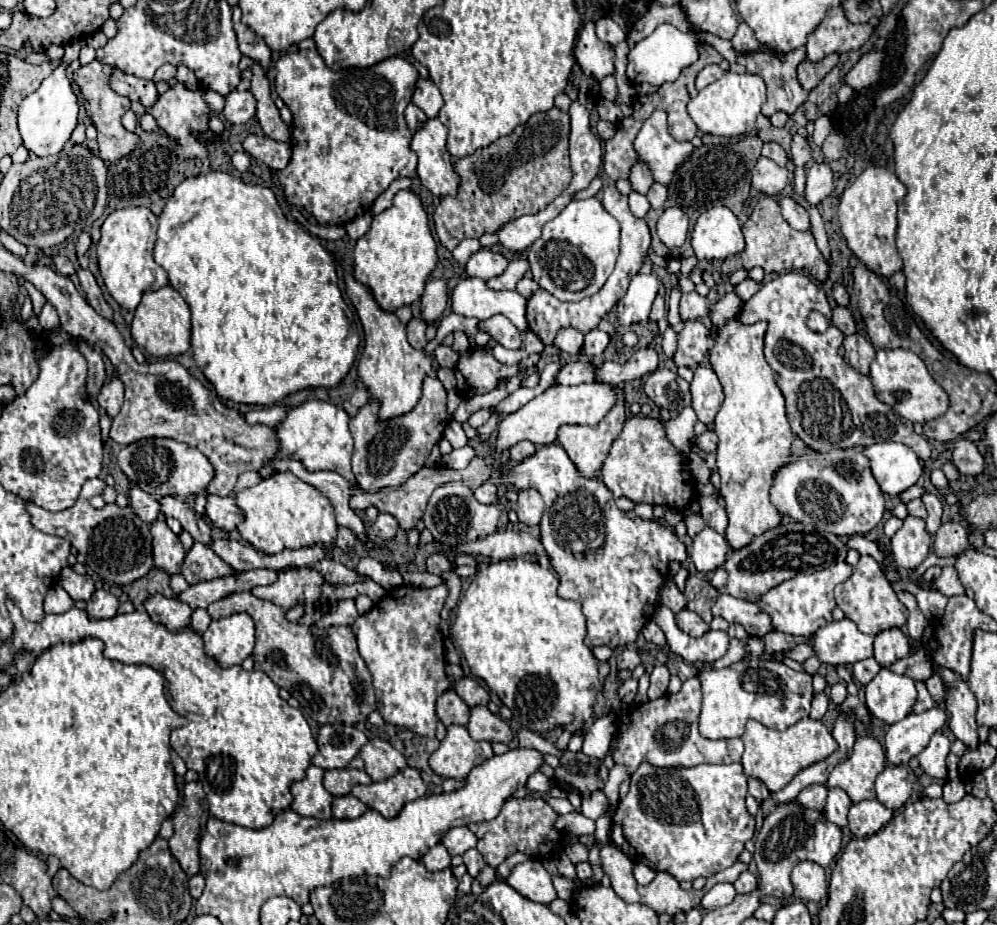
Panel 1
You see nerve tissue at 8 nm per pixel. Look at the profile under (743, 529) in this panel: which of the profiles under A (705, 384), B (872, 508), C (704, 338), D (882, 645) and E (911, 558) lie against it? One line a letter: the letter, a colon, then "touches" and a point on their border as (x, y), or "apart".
A: touches (723, 392)
B: touches (772, 486)
C: touches (714, 341)
D: apart
E: apart

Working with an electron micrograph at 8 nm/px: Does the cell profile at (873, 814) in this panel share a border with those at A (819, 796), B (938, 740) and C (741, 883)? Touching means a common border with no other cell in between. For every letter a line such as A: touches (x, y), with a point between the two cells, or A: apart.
A: apart
B: apart
C: apart

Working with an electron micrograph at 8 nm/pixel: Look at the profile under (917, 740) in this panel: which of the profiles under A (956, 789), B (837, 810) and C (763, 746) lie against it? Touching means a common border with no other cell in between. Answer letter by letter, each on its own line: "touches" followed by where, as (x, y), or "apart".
A: apart
B: apart
C: apart

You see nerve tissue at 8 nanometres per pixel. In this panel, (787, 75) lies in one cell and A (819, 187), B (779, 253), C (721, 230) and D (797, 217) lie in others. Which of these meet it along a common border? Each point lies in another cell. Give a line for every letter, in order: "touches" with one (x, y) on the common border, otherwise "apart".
A: apart
B: apart
C: apart
D: apart

